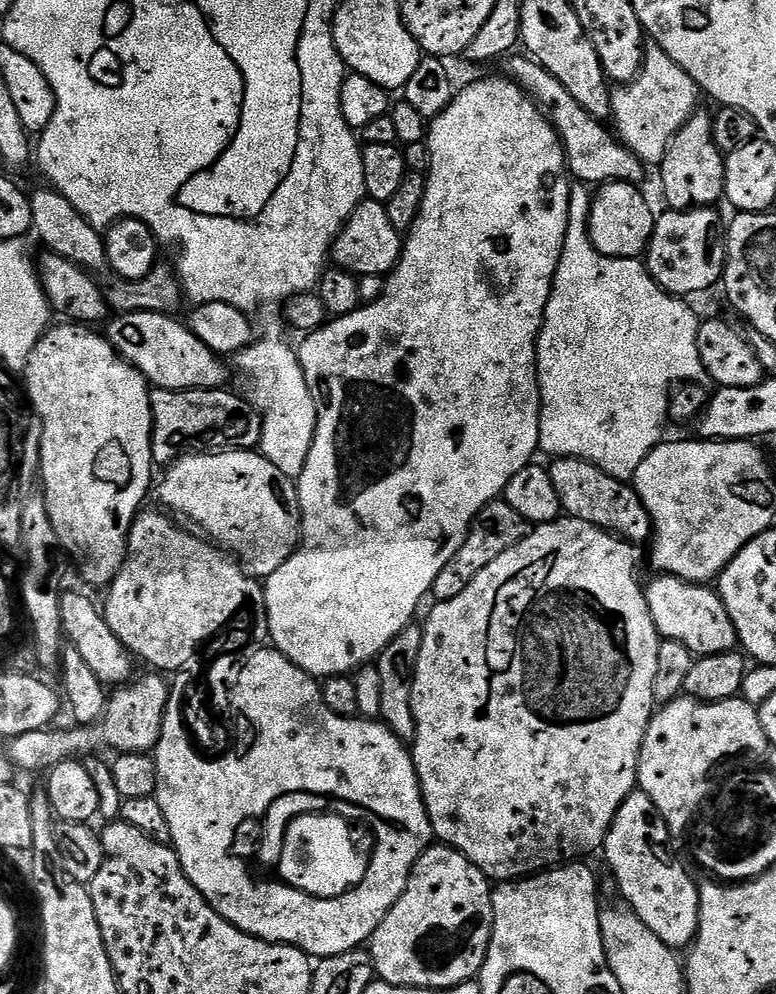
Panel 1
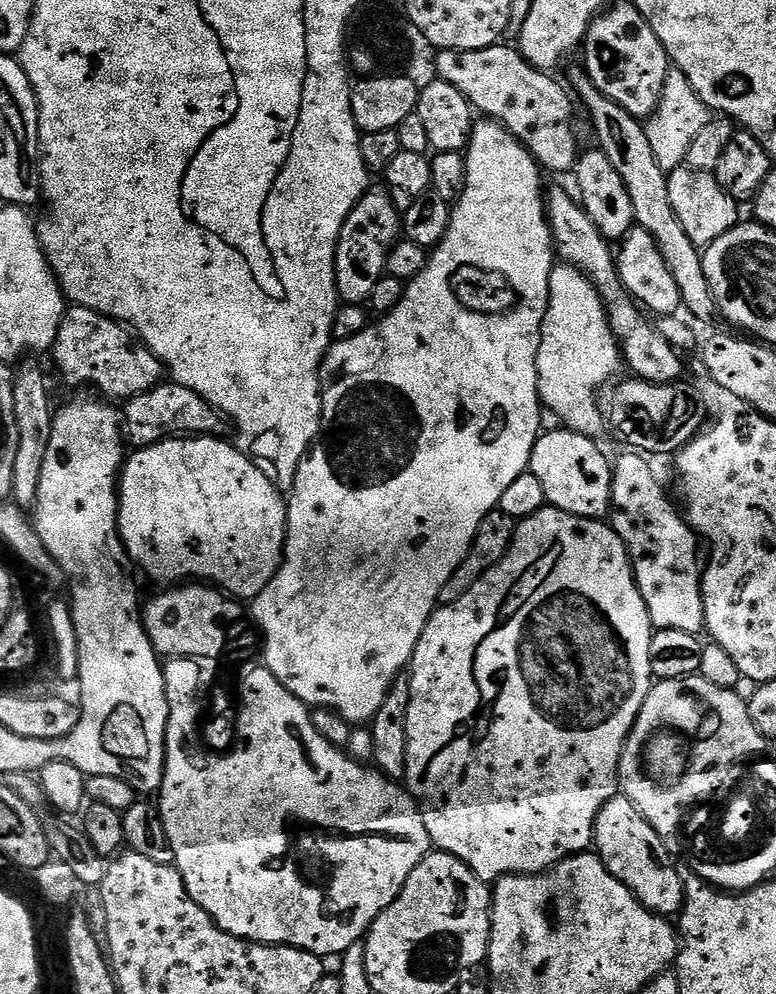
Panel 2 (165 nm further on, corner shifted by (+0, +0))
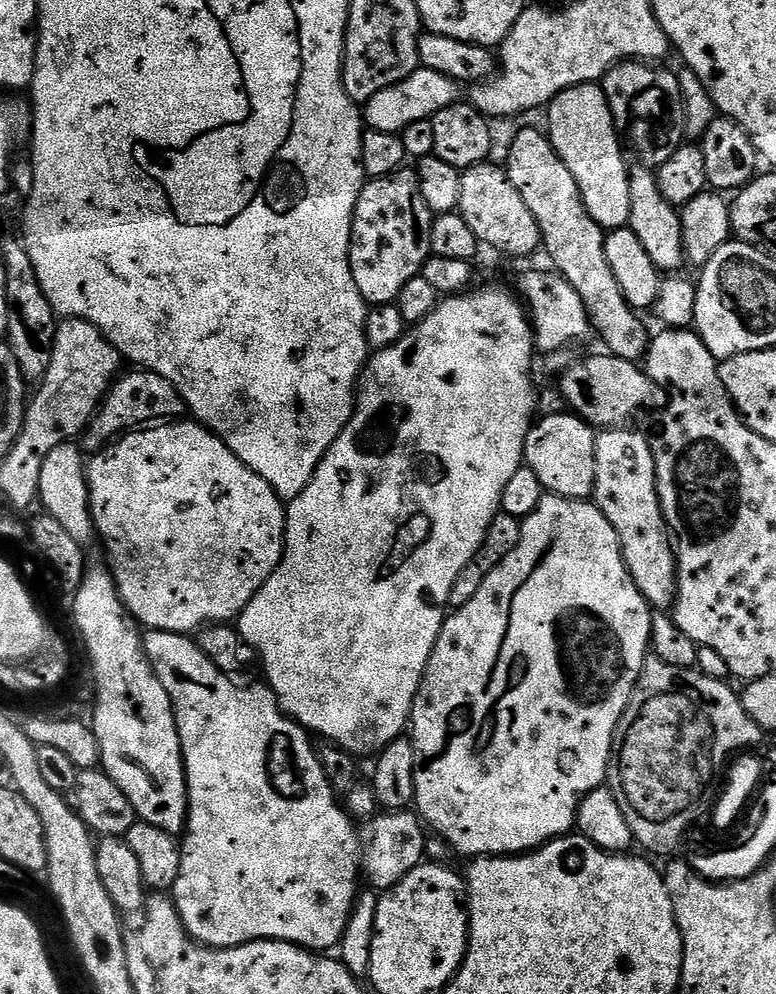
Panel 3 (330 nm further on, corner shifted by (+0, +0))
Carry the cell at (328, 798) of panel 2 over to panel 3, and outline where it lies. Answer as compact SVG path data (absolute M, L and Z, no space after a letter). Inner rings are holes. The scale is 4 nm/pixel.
M148 630L143 633L144 638L144 652L148 655L148 663L152 665L152 671L156 673L156 677L162 682L162 686L166 690L166 694L170 698L172 703L172 713L176 715L176 729L178 730L178 738L180 739L180 749L184 755L184 772L188 776L188 823L186 825L186 831L182 836L182 843L180 845L180 873L178 874L178 882L170 889L171 899L174 901L178 914L182 918L184 923L184 929L188 931L188 935L192 937L193 940L198 944L206 944L209 948L233 948L239 944L249 944L252 940L285 940L291 944L298 944L301 948L306 948L309 950L320 950L316 948L332 948L335 949L340 943L342 934L346 930L346 922L348 921L348 916L352 912L352 906L356 902L356 897L358 895L358 887L356 888L356 883L360 880L360 859L364 856L364 872L368 875L368 880L373 889L376 890L387 890L393 888L393 886L400 881L403 876L410 874L410 870L414 870L426 856L426 833L425 825L422 823L419 815L415 811L405 810L402 812L389 812L385 811L383 814L377 815L375 819L371 821L370 827L372 829L368 832L368 845L365 846L362 841L360 841L360 832L358 829L357 821L353 820L351 816L348 815L347 811L342 807L338 801L337 793L332 790L332 783L326 778L326 774L322 770L322 766L318 762L316 757L316 749L314 747L313 741L310 739L309 733L302 727L301 724L296 723L292 717L287 716L283 710L280 708L280 701L277 700L272 689L265 686L263 683L256 684L253 688L248 688L244 693L241 694L237 700L220 700L220 680L222 680L222 673L214 666L214 662L210 662L210 658L207 654L200 649L199 643L191 635L181 634L178 632L157 632L155 630Z

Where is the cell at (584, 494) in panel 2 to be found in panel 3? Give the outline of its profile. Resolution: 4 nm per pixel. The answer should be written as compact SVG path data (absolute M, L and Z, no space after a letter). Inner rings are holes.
M575 414L537 419L524 443L524 464L542 482L545 493L588 500L596 491L596 437L592 425Z

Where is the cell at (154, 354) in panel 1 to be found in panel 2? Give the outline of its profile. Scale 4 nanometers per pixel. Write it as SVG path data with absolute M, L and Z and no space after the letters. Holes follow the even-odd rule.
M72 306L60 323L54 345L56 368L68 384L93 384L100 393L113 401L127 402L133 396L149 392L161 383L166 369L135 332L119 320L99 316L94 310Z

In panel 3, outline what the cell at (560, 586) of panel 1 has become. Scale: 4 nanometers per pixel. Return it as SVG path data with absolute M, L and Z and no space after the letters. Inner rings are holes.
M546 494L535 510L523 517L518 546L514 546L510 555L488 575L486 582L482 582L478 594L445 619L434 654L430 654L430 662L420 680L416 705L412 707L410 739L414 746L414 808L421 821L431 831L433 828L436 831L433 833L451 851L453 848L467 858L518 856L538 849L550 840L567 836L576 828L578 806L584 796L595 788L605 787L609 779L616 730L634 694L644 661L650 656L653 615L653 609L628 573L624 550L614 526L595 503Z

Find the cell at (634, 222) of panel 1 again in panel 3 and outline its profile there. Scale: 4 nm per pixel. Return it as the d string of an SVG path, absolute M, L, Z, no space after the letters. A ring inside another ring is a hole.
M599 83L594 84L579 84L573 88L567 88L565 92L560 92L551 104L547 105L546 113L548 112L548 128L546 127L546 135L551 140L554 150L558 154L558 158L562 158L562 162L566 162L566 170L570 170L570 174L574 174L574 182L578 182L578 190L582 194L582 202L586 202L586 210L590 214L590 218L594 218L594 222L598 222L601 228L611 230L613 228L623 228L627 225L630 218L630 182L628 181L629 165L624 165L624 152L620 149L620 140L616 121L608 105L608 99L604 93L603 87Z

